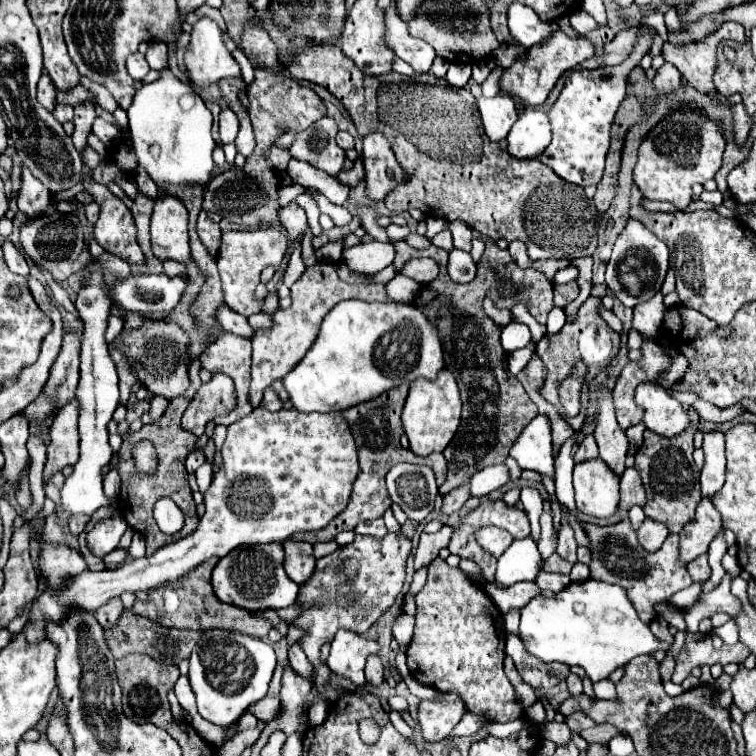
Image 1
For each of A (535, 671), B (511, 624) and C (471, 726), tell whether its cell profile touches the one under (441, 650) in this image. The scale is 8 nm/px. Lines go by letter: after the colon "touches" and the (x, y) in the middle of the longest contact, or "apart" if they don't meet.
A: touches (505, 644)
B: touches (503, 623)
C: touches (479, 714)

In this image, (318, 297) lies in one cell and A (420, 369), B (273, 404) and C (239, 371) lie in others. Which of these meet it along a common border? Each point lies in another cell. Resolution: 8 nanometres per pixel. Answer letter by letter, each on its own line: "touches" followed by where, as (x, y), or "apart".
A: touches (324, 317)
B: touches (262, 394)
C: touches (250, 375)

